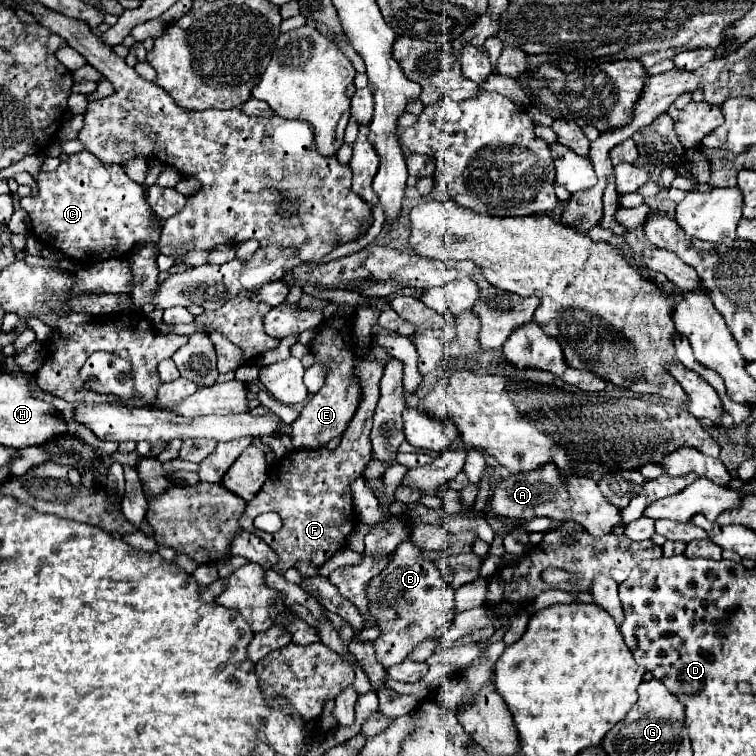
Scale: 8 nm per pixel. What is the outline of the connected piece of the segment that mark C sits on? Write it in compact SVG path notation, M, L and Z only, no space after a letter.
M80 152L72 154L64 160L54 172L40 172L38 176L38 196L22 198L20 206L28 212L32 220L32 234L48 248L56 248L66 256L78 260L80 264L96 264L102 260L110 260L130 252L134 246L142 244L144 240L156 240L160 226L154 224L152 210L146 202L144 186L130 180L118 164L102 164L94 154Z

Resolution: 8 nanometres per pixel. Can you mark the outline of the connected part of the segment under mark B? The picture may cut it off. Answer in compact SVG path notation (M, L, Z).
M406 540L396 548L394 560L370 582L366 592L370 614L374 614L374 622L382 628L382 636L374 640L376 658L386 668L402 662L418 642L444 636L452 624L454 590L440 576L436 562L424 560L420 548L412 540Z

